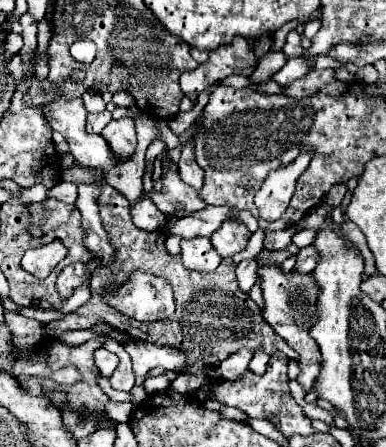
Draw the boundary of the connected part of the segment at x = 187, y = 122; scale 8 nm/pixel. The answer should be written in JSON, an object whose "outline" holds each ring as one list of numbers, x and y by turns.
{"outline":[[211,85,198,96,197,103,189,113,179,112,177,115,167,120,169,128,175,133,175,135,179,136,187,130,200,116,205,105,208,103,209,96,213,92,214,86,215,85]]}

